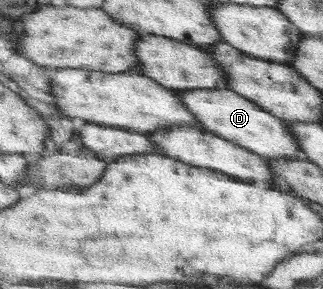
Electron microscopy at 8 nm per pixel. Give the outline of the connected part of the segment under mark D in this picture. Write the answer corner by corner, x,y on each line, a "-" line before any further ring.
229,88
181,90
180,98
195,113
207,131
218,134
231,142
237,142
265,158
297,159
305,154
301,150
298,138
290,129
291,121
264,110
259,104
234,90

